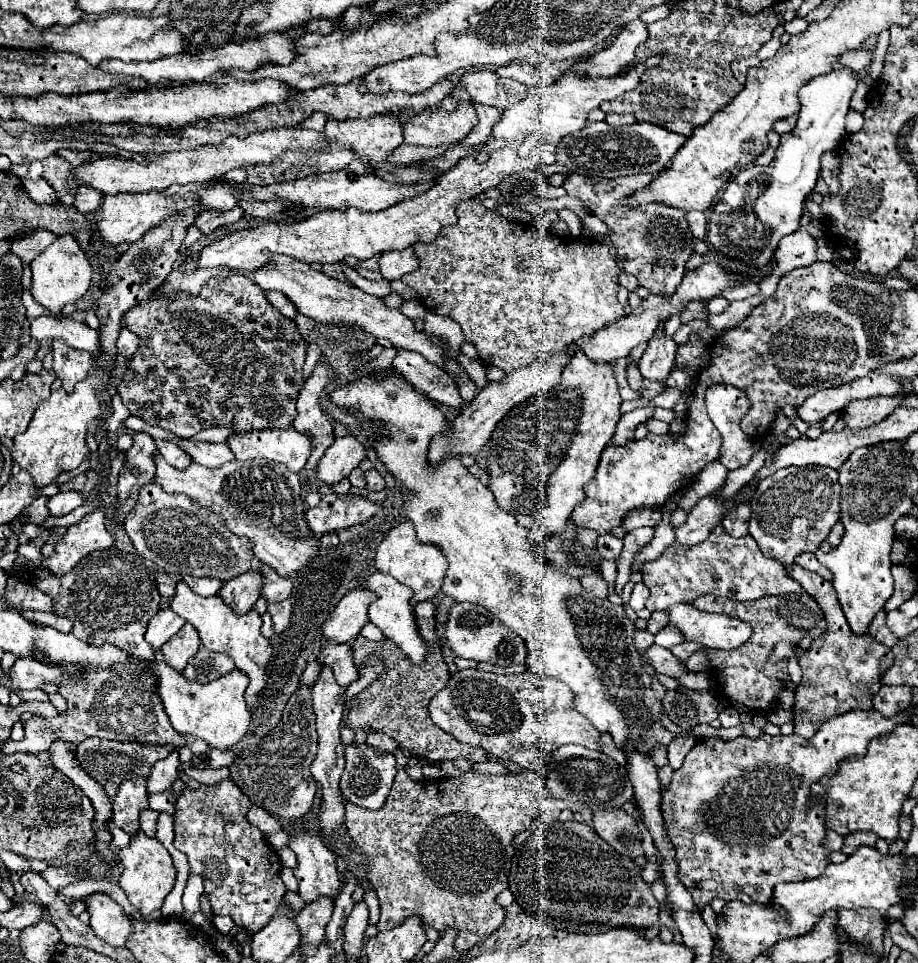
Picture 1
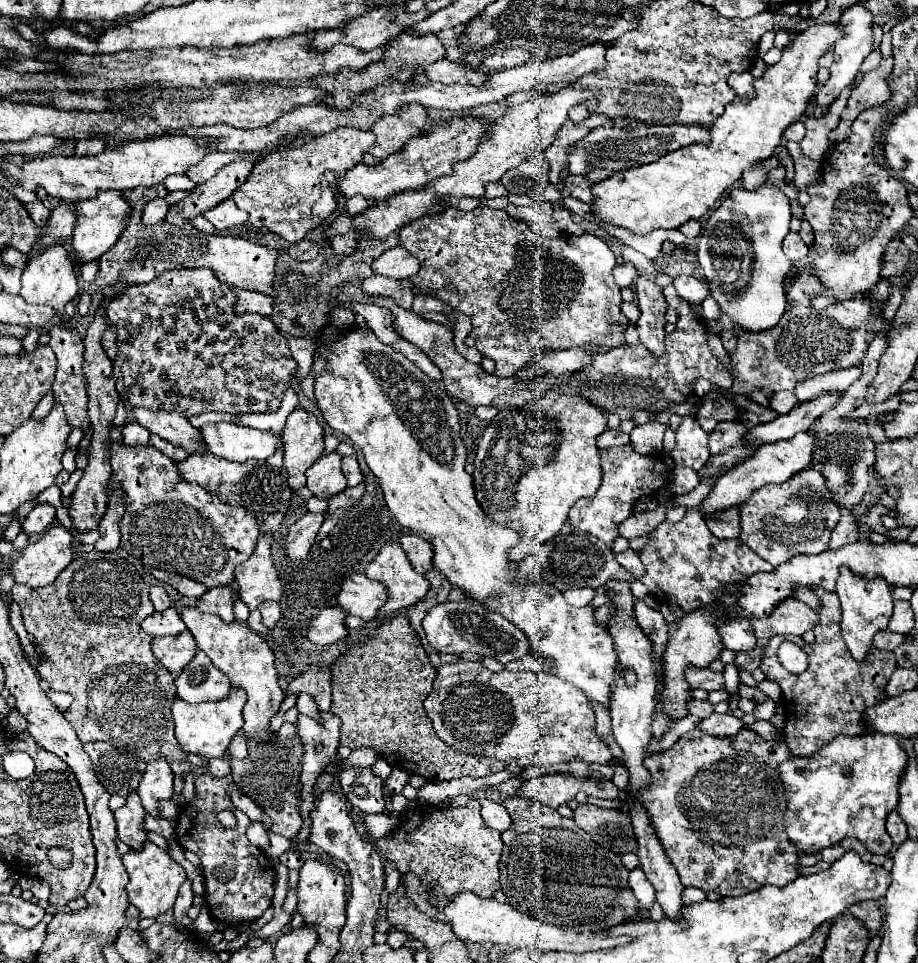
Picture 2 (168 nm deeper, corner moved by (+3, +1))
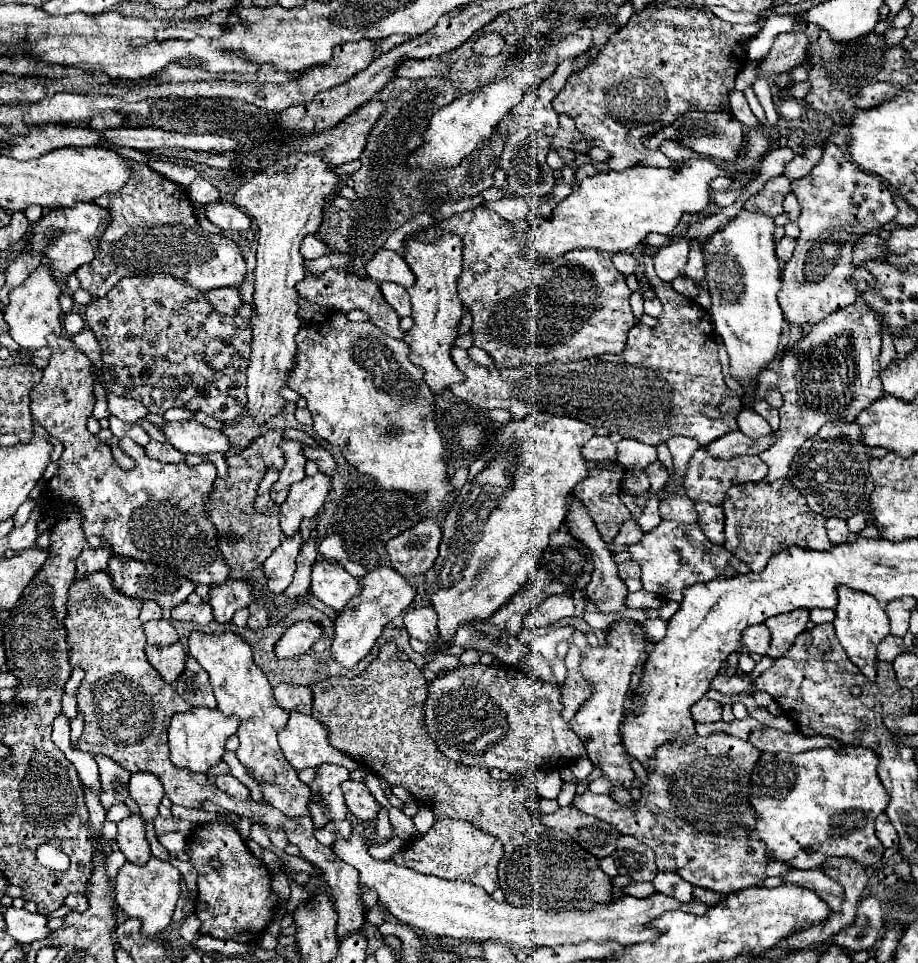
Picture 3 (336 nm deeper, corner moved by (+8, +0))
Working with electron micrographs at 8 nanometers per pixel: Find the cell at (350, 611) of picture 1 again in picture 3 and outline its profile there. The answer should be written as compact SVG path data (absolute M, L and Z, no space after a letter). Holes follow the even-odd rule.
M313 620L295 622L285 630L281 640L275 646L277 658L291 658L297 654L305 654L323 634L323 628Z

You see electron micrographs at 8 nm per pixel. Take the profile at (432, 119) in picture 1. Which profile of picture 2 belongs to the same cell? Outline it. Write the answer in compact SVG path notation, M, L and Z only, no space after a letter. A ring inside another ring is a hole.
M418 103L402 105L396 115L382 115L370 127L370 131L376 135L376 143L368 149L368 153L378 161L386 159L390 153L396 153L410 137L416 137L430 129L424 117L426 109Z

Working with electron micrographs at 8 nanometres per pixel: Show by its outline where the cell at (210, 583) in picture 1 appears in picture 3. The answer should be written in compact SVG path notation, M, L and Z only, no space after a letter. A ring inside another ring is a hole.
M113 556L113 560L109 562L109 574L115 580L115 588L119 588L127 596L133 596L133 598L139 598L139 600L151 598L163 610L173 610L175 606L185 602L189 594L195 592L195 584L191 580L183 578L183 576L177 576L173 570L169 570L165 566L157 566L157 564L143 564L143 562L131 560L131 558Z

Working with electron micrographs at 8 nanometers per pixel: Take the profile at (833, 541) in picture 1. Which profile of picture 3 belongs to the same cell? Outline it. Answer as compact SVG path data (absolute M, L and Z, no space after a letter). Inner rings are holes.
M827 518L827 534L829 534L831 544L847 542L847 536L849 536L847 522L841 518Z

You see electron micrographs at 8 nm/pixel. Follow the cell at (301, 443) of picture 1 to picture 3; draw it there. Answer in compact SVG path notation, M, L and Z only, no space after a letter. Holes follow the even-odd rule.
M183 420L183 422L167 422L163 426L163 432L173 448L177 448L183 454L209 454L209 452L221 452L227 454L229 440L225 440L225 434L221 430L211 430L197 420Z

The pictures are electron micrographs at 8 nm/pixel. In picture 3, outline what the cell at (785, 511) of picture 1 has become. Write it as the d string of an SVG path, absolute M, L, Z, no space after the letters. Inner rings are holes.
M775 480L775 482L757 482L757 484L735 484L729 488L725 500L723 500L723 510L725 510L725 548L731 550L739 560L749 564L753 572L761 572L769 558L775 556L777 552L789 548L789 546L799 546L805 550L829 550L831 542L825 532L825 518L815 514L809 506L805 496L797 492L789 484L789 480Z

